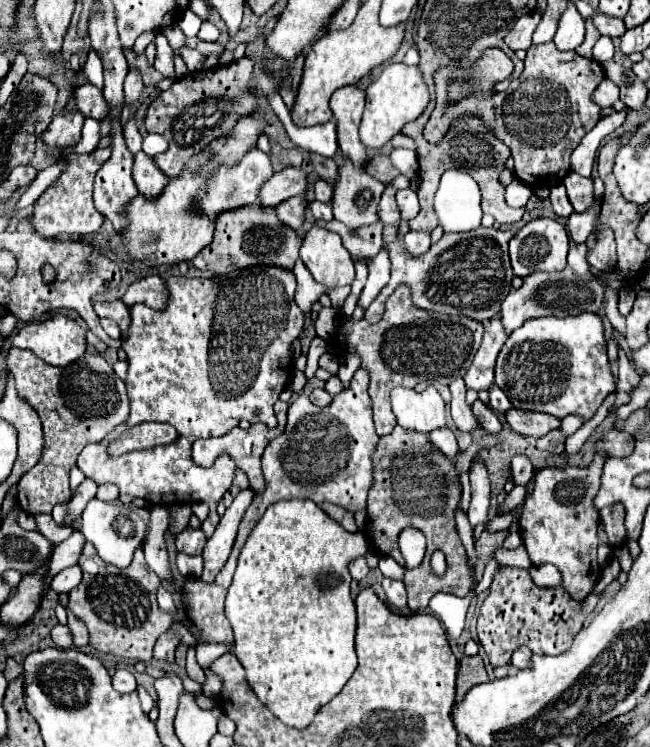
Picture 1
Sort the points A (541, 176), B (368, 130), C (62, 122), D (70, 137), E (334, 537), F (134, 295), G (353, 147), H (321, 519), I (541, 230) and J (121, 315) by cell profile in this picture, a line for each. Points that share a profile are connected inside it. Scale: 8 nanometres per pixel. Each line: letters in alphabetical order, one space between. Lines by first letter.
A
B
C D
E H
F
G
I
J

